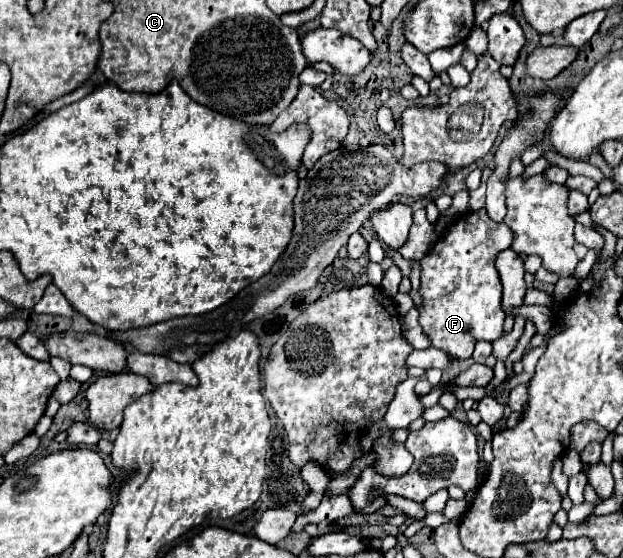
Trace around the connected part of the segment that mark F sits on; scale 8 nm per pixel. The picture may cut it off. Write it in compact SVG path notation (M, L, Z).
M485 209L467 211L453 221L449 231L429 249L421 259L421 297L425 301L419 311L419 323L425 335L431 339L431 345L453 355L455 359L469 359L477 341L495 341L503 335L505 313L501 309L501 281L495 267L497 255L511 247L513 231L505 223L495 223L487 217Z

